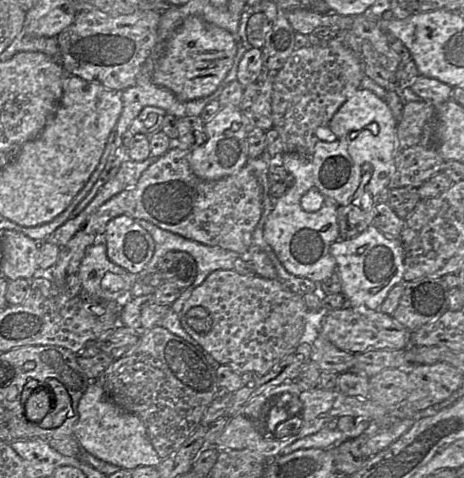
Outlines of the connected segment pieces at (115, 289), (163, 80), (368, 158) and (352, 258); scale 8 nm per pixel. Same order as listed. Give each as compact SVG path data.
M104 242L86 248L77 274L88 293L105 301L117 302L128 298L131 287L138 279L138 275L109 260Z
M189 16L168 40L154 66L152 82L169 89L181 101L207 97L218 88L228 74L236 51L237 44L230 32L200 17Z
M357 89L337 110L329 122L329 129L336 139L318 141L310 157L313 164L314 186L326 198L347 206L356 198L363 175L363 164L372 165L372 177L367 184L371 195L377 196L388 187L395 171L397 154L397 124L385 101L369 89Z
M372 224L354 238L337 240L330 246L330 254L334 257L342 281L342 295L349 307L365 306L370 310L378 310L389 291L397 284L404 282L404 249L400 239L389 238Z

